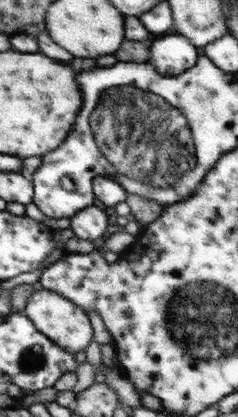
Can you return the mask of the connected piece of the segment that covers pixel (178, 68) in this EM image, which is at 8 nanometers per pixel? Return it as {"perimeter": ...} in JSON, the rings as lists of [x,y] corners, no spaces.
{"perimeter":[[[174,32],[166,33],[151,43],[149,53],[156,72],[164,76],[179,76],[198,61],[197,49],[187,38]]]}

